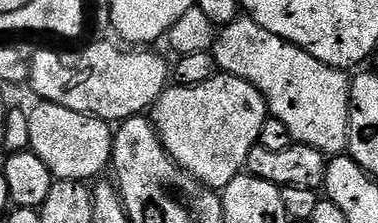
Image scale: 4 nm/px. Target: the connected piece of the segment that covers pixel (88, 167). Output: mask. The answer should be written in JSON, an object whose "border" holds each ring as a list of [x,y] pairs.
{"border":[[[44,101],[30,106],[29,124],[31,125],[31,141],[29,150],[33,151],[51,169],[54,180],[76,179],[78,181],[96,180],[101,170],[110,166],[113,157],[114,128],[104,119],[96,119],[94,115],[75,113],[75,109],[63,109],[63,105],[55,105]]]}

